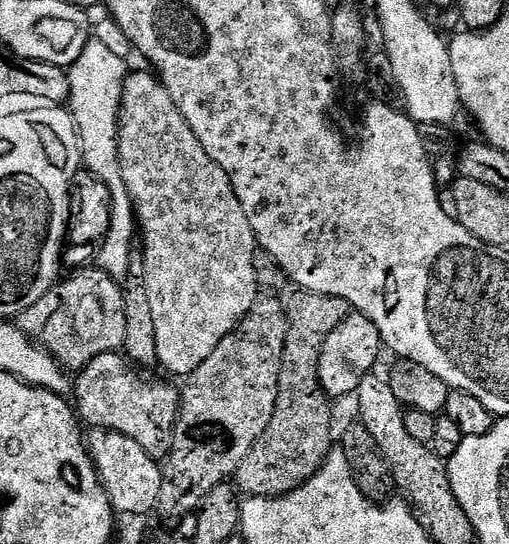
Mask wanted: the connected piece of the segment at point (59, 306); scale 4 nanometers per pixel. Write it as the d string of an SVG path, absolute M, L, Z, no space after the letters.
M97 266L75 270L68 280L56 283L33 306L29 306L17 317L17 327L64 369L78 370L93 358L106 352L114 352L123 339L123 293L120 285Z

